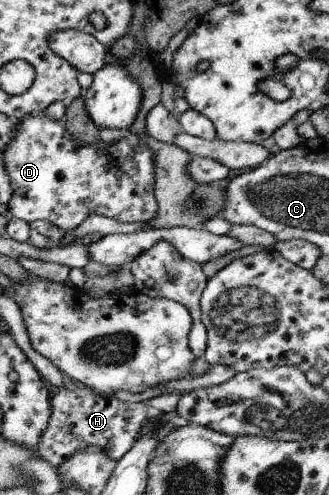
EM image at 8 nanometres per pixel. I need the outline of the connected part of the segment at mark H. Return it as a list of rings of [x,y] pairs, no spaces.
[[[85,385],[77,386],[77,391],[62,386],[49,400],[49,421],[37,441],[36,450],[51,467],[57,467],[63,459],[71,457],[75,449],[79,451],[89,445],[101,447],[109,459],[117,461],[132,446],[142,423],[153,412],[144,401],[125,403],[113,396],[95,395]]]

